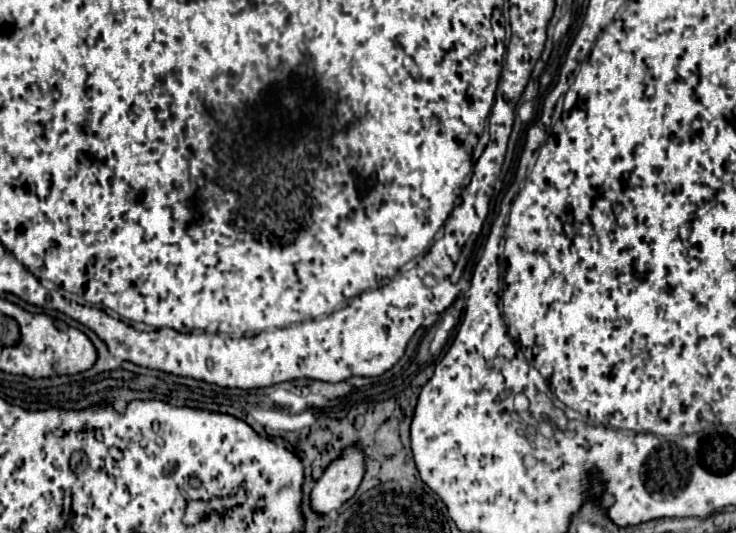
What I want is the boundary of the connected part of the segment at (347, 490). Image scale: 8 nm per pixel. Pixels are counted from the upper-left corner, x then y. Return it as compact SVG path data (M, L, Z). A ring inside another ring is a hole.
M358 446L346 448L344 454L334 460L314 484L310 492L312 512L324 516L338 510L358 490L364 476L364 454Z

